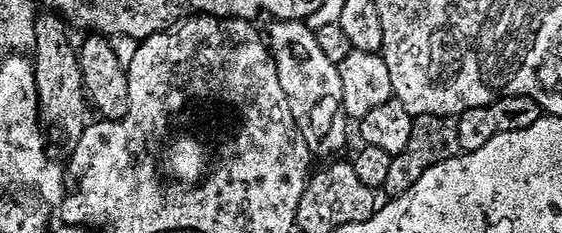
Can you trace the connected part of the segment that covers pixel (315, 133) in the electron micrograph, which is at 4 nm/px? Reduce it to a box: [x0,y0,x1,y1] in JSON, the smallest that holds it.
[265,19,345,155]

